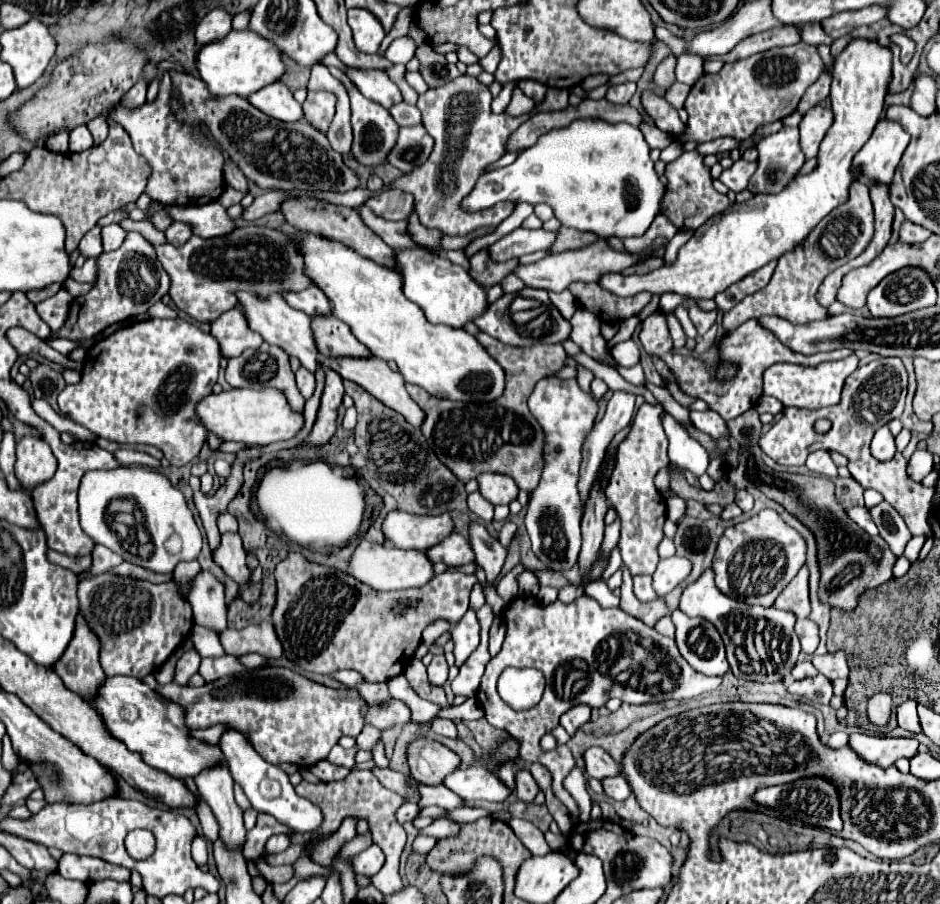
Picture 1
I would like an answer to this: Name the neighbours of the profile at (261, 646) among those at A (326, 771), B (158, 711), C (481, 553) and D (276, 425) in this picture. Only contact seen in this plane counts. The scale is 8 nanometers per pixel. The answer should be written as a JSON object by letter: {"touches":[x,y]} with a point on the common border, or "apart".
{"A":"apart","B":"apart","C":"apart","D":"apart"}

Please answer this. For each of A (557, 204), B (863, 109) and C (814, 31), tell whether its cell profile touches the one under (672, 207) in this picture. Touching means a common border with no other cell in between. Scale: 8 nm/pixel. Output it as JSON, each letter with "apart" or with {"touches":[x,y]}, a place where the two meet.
{"A":{"touches":[660,199]},"B":{"touches":[713,215]},"C":"apart"}

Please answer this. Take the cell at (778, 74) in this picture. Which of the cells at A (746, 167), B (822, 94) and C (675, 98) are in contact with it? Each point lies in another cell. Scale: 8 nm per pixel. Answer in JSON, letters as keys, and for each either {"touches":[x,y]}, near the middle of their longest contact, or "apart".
{"A":"apart","B":{"touches":[807,89]},"C":{"touches":[687,96]}}

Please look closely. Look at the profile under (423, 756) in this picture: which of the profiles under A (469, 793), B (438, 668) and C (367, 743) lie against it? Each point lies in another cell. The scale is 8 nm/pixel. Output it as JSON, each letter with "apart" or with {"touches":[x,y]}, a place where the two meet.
{"A":{"touches":[450,772]},"B":"apart","C":"apart"}

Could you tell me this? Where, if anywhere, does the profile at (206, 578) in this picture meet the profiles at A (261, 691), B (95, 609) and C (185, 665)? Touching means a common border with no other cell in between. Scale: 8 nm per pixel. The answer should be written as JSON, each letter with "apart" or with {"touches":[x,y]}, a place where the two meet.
{"A":"apart","B":{"touches":[191,608]},"C":"apart"}

